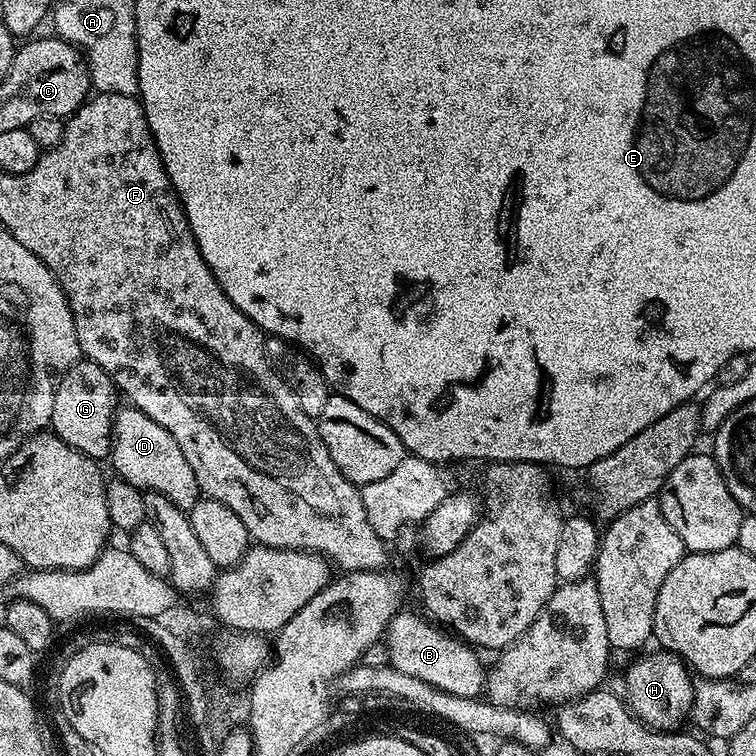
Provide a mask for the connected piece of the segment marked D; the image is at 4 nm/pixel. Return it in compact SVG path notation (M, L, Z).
M124 406L117 411L116 421L112 423L112 451L110 461L116 467L115 475L121 480L130 482L130 486L139 488L144 492L157 492L174 502L174 506L185 510L194 506L194 502L201 499L202 493L198 486L198 478L194 478L194 470L190 470L190 462L182 455L182 449L178 447L178 442L154 422L154 418L146 418L142 410L131 406Z

